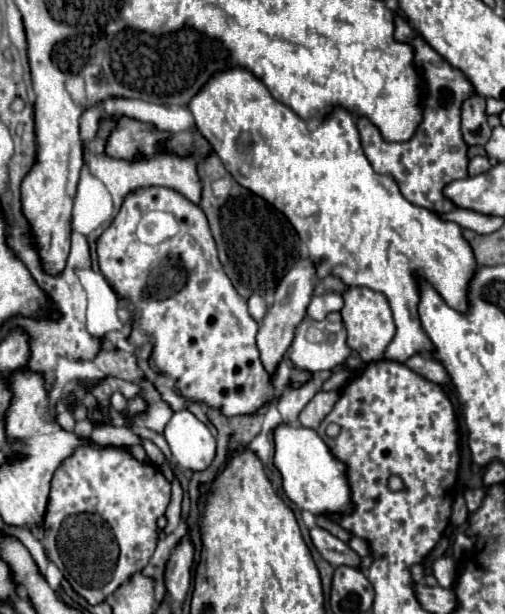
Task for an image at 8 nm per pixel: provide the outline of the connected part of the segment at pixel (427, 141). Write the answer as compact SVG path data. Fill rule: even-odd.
M396 18L396 38L414 46L414 62L416 66L424 68L424 76L428 82L424 120L418 132L408 142L386 142L376 126L372 126L366 118L358 118L356 124L362 136L362 146L374 170L380 174L390 174L406 200L416 206L424 206L436 214L446 214L456 206L442 194L444 186L468 176L468 150L460 134L460 104L474 90L466 76L460 70L452 68L444 58L440 58L440 54L432 50L402 18Z

